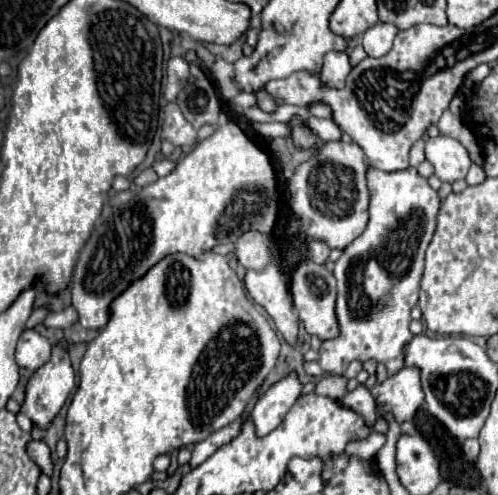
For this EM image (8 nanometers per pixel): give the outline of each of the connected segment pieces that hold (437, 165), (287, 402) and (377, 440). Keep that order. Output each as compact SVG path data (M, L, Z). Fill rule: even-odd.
M437 136L425 142L425 158L433 164L435 176L443 182L463 180L471 166L465 146L451 136Z
M289 374L277 384L273 384L253 406L249 418L255 426L255 434L259 438L267 436L271 430L275 430L289 408L295 404L295 400L301 394L301 382L297 380L297 374Z
M372 432L367 438L361 440L351 440L345 448L345 454L351 456L361 456L361 460L373 458L386 443L386 435Z

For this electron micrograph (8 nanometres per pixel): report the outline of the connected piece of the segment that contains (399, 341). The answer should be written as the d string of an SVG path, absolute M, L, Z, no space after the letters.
M369 168L367 184L371 192L369 204L369 224L365 232L355 238L335 262L335 278L337 278L337 320L341 328L341 336L323 342L319 348L319 366L327 374L343 376L349 362L359 360L365 362L369 358L385 364L387 374L397 374L405 364L405 344L413 338L409 324L411 324L411 310L419 298L419 282L423 276L423 262L425 250L433 236L435 228L435 214L439 208L439 194L433 190L425 178L417 174L415 168L407 168L401 172L381 172L377 168Z

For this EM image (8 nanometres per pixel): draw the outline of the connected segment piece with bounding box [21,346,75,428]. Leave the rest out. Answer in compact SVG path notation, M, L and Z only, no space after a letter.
M55 346L51 360L41 366L27 384L27 396L21 406L23 414L31 418L35 426L47 428L67 402L73 386L75 374L69 354Z

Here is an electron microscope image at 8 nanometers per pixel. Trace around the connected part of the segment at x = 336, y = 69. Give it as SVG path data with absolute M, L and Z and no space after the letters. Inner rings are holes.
M329 52L323 62L321 82L329 88L343 88L349 70L349 56L345 52Z

